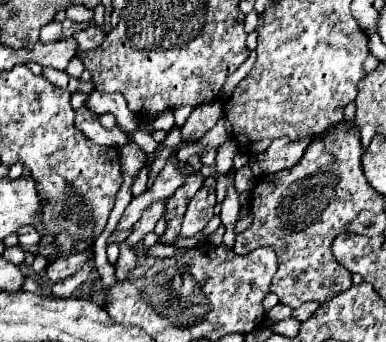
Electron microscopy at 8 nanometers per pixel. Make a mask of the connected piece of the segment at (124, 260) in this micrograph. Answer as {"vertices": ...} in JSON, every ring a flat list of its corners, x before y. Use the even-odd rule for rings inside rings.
{"vertices":[[121,242,119,250,121,250,121,254,119,254,119,260,115,264,115,276,123,278,123,274,127,274,127,270,131,270,131,266,135,266,137,254,135,254,135,248,129,246,127,242]]}

